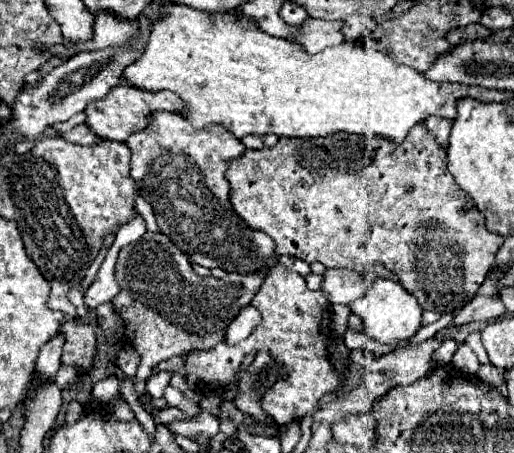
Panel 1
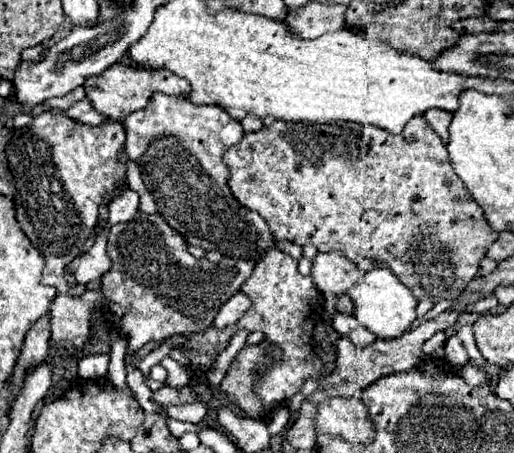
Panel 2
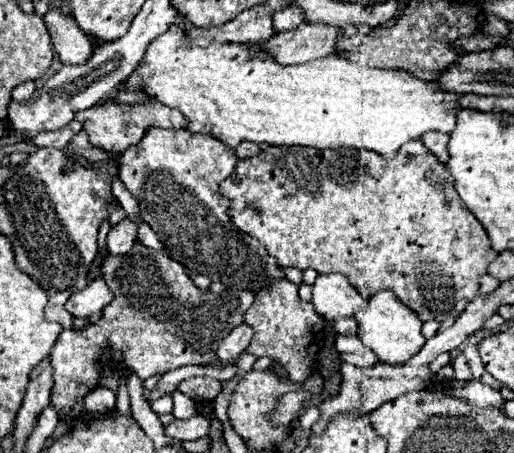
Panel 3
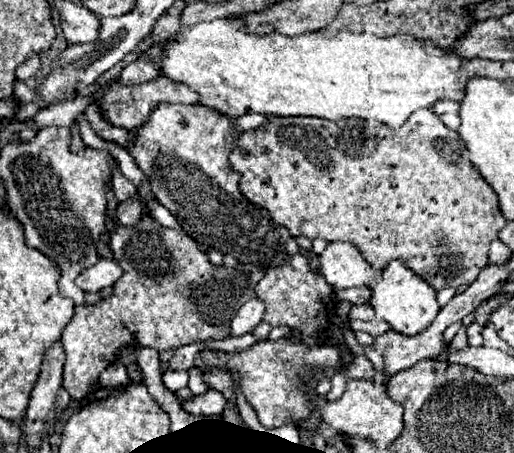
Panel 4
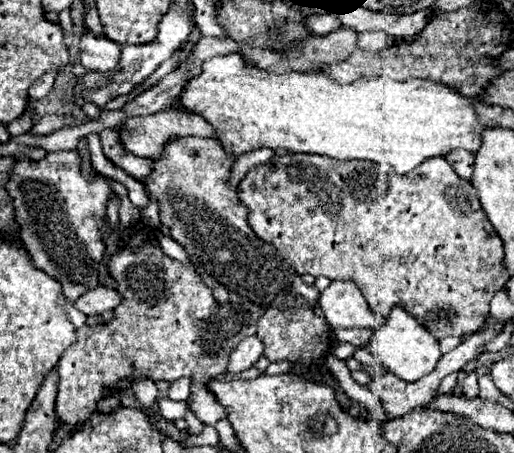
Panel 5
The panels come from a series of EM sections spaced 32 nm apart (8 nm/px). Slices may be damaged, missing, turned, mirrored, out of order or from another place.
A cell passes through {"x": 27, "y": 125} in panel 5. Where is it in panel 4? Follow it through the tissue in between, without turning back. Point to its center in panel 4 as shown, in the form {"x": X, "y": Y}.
{"x": 5, "y": 108}

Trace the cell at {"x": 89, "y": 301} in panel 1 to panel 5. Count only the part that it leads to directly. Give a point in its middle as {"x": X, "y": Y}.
{"x": 104, "y": 298}

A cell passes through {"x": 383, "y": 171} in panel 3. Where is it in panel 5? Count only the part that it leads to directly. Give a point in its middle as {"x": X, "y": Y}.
{"x": 419, "y": 240}

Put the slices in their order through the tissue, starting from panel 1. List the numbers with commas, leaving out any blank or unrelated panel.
1, 2, 3, 4, 5

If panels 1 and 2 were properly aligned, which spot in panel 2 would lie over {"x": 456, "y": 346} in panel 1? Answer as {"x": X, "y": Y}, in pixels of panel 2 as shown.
{"x": 447, "y": 336}

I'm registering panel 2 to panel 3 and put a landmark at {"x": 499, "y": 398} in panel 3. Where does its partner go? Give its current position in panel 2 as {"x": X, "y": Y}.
{"x": 491, "y": 382}

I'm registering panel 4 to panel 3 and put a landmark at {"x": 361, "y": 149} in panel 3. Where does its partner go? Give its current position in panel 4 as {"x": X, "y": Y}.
{"x": 370, "y": 118}

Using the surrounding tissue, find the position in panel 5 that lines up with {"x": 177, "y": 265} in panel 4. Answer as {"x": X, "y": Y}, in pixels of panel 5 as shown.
{"x": 180, "y": 295}

